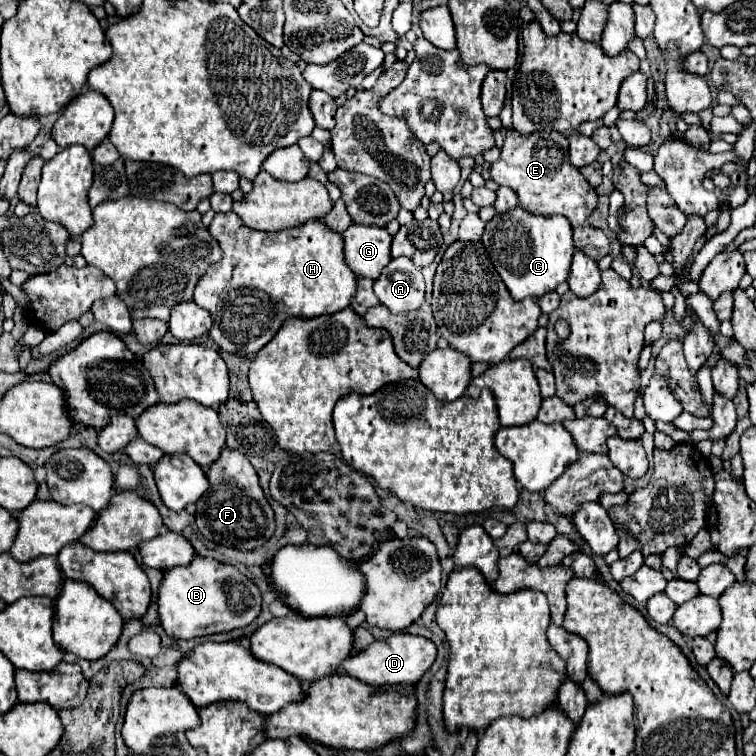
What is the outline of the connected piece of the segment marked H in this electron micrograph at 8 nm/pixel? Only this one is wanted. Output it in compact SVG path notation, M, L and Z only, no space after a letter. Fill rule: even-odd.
M235 212L215 214L209 232L219 240L223 248L223 260L211 264L197 282L195 304L209 310L213 316L213 328L209 336L217 346L229 354L255 356L281 328L287 318L303 316L313 318L321 314L339 312L349 306L351 298L357 292L357 276L345 262L343 238L339 232L333 232L323 220L315 218L301 228L281 230L281 232L257 232L247 228Z

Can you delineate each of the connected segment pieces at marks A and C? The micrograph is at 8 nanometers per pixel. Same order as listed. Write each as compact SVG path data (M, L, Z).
M401 256L383 268L373 290L393 314L405 314L423 304L425 280L421 270L407 256Z
M515 206L513 210L495 214L485 226L481 240L515 300L523 300L527 296L541 298L569 276L575 244L573 230L565 216L537 216L521 206Z

